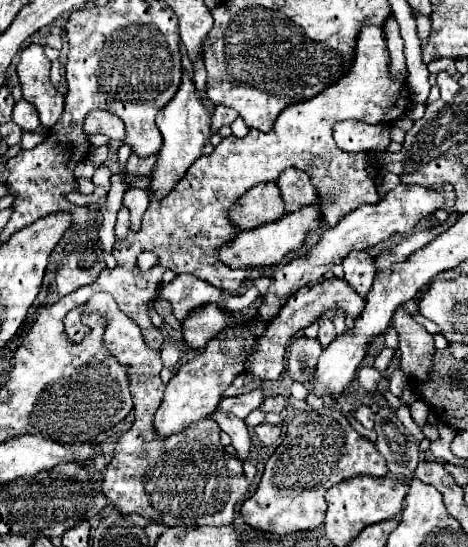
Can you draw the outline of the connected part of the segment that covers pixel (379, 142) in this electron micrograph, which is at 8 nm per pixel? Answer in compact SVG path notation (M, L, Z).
M341 120L334 126L334 140L343 152L385 152L391 138L387 124L365 124L361 120Z

